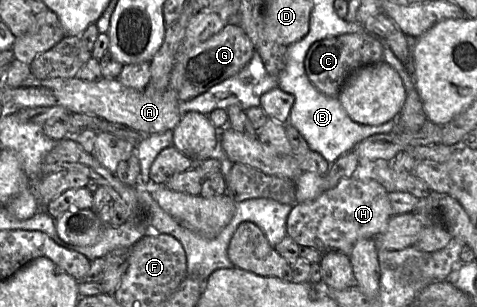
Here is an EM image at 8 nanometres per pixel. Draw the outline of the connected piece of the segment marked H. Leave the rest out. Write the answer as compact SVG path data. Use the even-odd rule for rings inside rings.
M344 179L316 199L293 205L286 222L287 235L300 246L313 247L322 253L339 251L349 256L357 241L377 237L394 216L388 194L375 179Z

